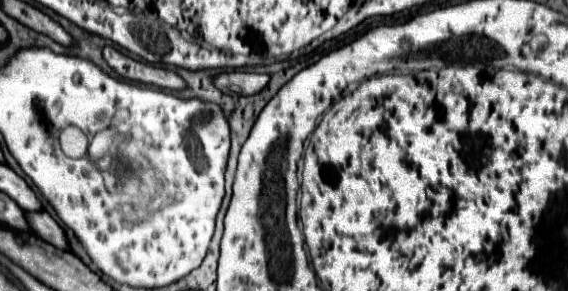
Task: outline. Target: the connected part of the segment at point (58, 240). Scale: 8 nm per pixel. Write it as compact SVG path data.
M40 211L40 213L26 213L26 219L30 223L30 227L34 229L34 233L44 239L46 243L62 249L62 251L70 251L70 243L68 243L68 237L64 233L64 229L46 213L46 211Z

